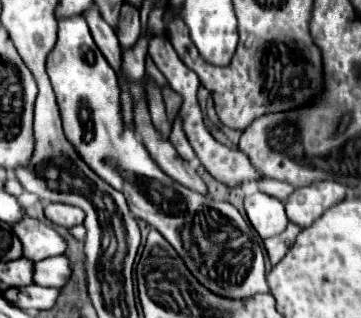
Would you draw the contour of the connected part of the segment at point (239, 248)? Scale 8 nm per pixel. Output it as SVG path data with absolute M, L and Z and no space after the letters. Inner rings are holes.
M84 16L60 20L58 42L48 54L46 70L58 98L66 138L74 142L74 150L104 182L126 196L136 218L148 222L172 244L194 278L210 292L230 300L266 294L264 256L252 224L232 204L206 198L174 182L150 158L136 132L124 128L116 72L94 44Z

